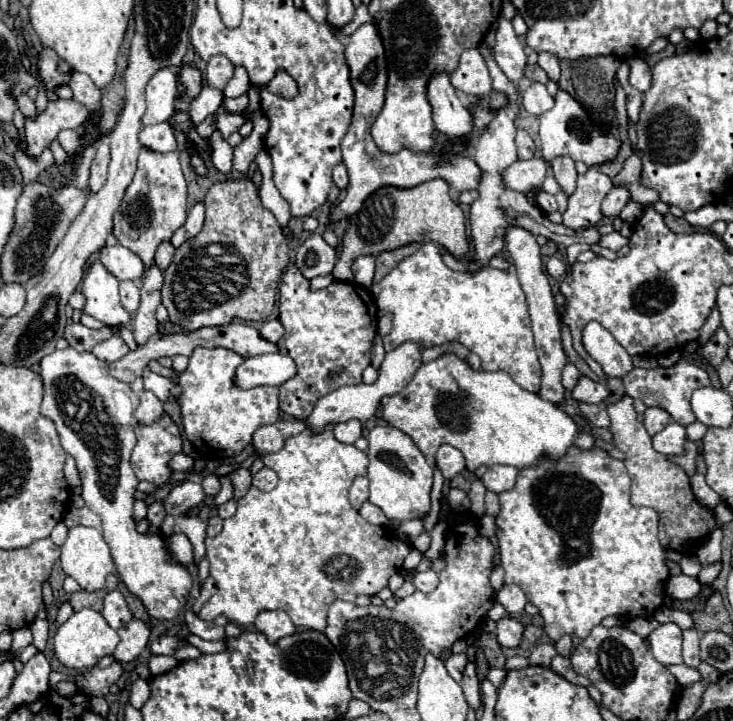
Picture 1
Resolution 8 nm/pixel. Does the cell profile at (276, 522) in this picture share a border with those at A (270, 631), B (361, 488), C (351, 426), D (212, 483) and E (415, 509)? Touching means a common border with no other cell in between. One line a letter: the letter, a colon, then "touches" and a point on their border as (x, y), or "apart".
A: touches (277, 609)
B: touches (348, 495)
C: touches (339, 440)
D: apart
E: touches (367, 463)

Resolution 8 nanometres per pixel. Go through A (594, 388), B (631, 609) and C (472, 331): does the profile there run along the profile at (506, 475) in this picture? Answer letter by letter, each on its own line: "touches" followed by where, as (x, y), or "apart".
A: apart
B: touches (513, 486)
C: apart

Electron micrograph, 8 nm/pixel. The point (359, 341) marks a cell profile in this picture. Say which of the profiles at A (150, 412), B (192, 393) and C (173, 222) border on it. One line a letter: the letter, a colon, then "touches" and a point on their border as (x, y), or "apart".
A: apart
B: touches (278, 400)
C: apart

